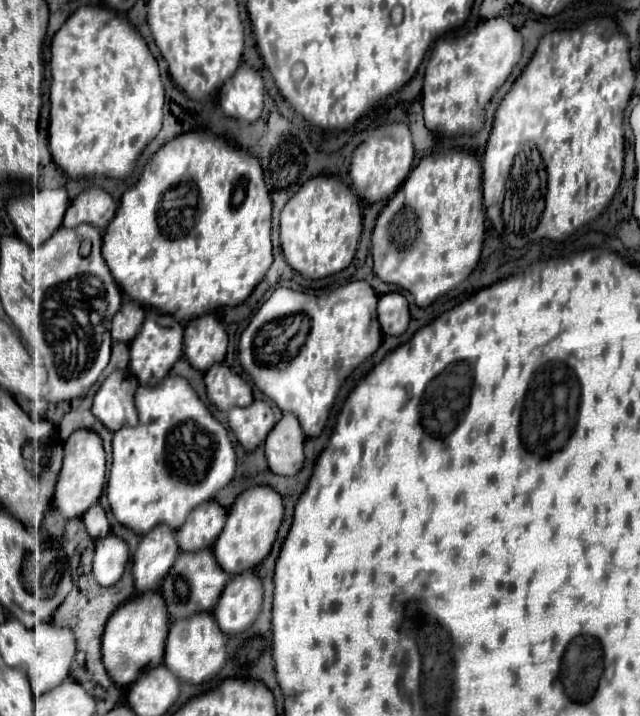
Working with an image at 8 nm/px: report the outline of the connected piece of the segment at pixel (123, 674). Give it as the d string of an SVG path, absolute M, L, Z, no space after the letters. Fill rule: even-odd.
M158 591L144 593L144 597L136 595L132 601L126 601L120 609L116 609L116 613L112 613L102 637L102 661L106 673L118 687L132 685L146 669L162 663L168 627L168 611L164 609L164 599Z

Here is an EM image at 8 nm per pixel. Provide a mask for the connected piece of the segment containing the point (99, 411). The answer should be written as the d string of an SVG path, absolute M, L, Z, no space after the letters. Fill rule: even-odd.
M114 371L106 377L102 387L94 395L92 413L112 433L116 433L124 425L134 427L138 423L134 405L136 387L138 381L130 375L130 371Z

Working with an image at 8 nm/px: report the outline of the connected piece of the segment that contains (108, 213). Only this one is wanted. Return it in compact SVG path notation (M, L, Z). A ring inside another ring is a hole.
M90 189L80 193L74 203L68 207L68 213L64 215L64 227L74 229L78 225L94 225L98 229L106 229L112 221L118 205L116 201L102 189Z

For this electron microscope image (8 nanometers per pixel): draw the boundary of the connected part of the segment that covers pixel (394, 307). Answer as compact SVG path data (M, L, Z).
M400 293L380 295L378 299L378 321L384 335L402 335L410 323L408 301Z

